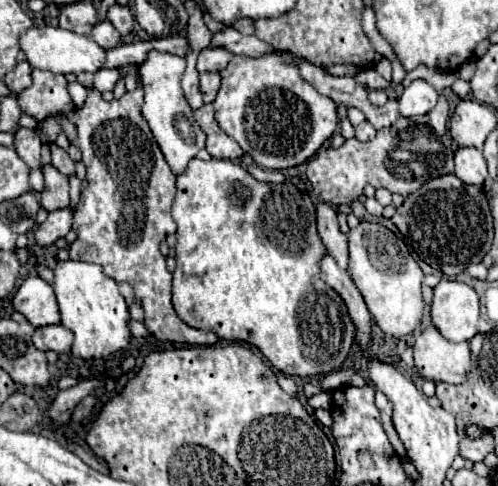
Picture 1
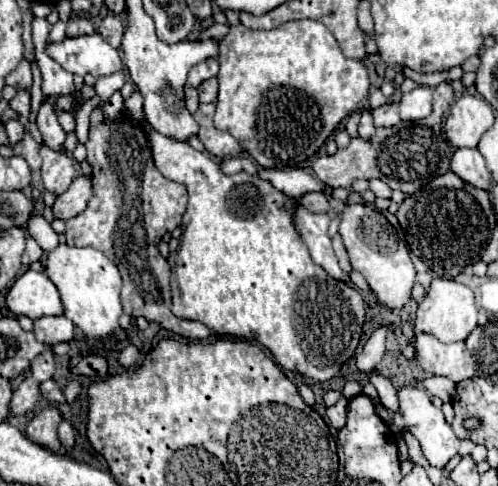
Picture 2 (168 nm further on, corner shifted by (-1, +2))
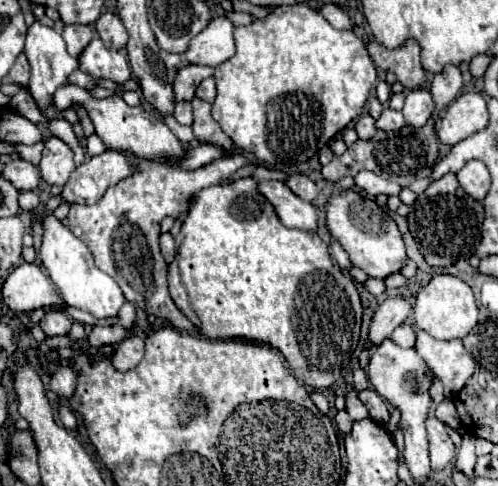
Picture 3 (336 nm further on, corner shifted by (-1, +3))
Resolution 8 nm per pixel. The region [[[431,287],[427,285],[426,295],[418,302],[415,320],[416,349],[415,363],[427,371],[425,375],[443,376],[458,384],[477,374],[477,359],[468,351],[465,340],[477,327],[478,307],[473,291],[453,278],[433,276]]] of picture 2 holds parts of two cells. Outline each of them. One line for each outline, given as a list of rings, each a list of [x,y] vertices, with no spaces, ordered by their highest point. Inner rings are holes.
[[[435,276],[432,278],[431,287],[427,285],[426,295],[421,302],[418,302],[417,315],[413,315],[415,320],[414,335],[427,333],[447,344],[464,342],[477,327],[478,307],[475,304],[473,291],[467,285],[453,281],[453,278]]]
[[[421,333],[416,335],[414,347],[417,353],[415,363],[419,361],[419,365],[427,371],[425,375],[441,375],[458,384],[460,381],[474,377],[477,374],[477,359],[473,353],[468,351],[463,341],[447,344],[439,341],[433,335]]]

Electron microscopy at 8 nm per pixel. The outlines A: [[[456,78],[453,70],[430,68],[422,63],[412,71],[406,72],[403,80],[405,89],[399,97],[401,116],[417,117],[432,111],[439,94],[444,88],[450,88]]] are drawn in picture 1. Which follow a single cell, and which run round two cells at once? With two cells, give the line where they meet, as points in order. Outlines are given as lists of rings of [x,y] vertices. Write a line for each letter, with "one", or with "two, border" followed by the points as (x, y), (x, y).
A: two, border (405, 86), (412, 80), (420, 78), (429, 82), (439, 93)

